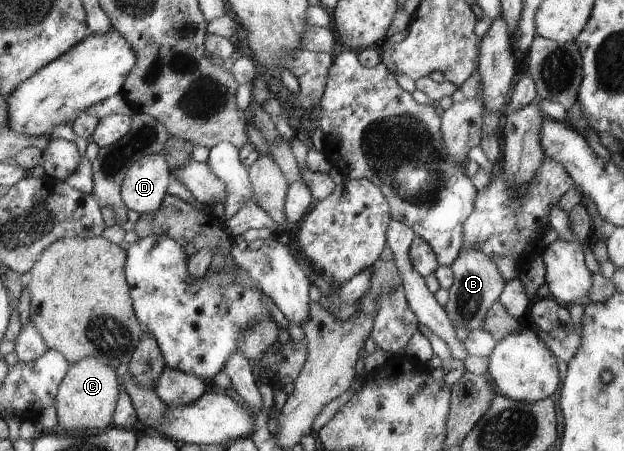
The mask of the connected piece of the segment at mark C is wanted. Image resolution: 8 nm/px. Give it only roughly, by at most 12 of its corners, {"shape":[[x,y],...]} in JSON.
{"shape":[[88,357],[57,391],[60,429],[112,426],[117,371]]}

